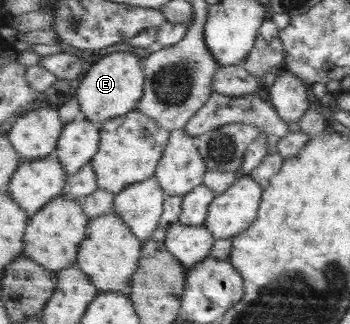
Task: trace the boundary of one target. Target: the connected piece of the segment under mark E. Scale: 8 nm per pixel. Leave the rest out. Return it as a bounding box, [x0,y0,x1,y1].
[76,49,146,126]

